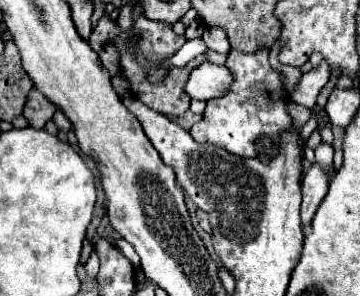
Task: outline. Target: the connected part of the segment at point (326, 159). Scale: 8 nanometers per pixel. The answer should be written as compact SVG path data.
M322 143L318 149L316 149L316 163L322 167L322 171L326 173L334 173L334 163L332 163L332 147Z

